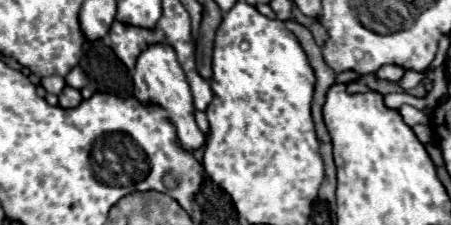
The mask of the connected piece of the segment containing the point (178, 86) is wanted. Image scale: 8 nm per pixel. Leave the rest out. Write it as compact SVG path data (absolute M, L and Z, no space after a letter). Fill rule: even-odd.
M154 43L148 45L136 61L136 71L134 71L134 97L142 103L156 103L160 105L168 119L174 123L176 127L176 135L178 141L184 145L184 149L194 151L198 147L202 147L204 143L204 133L198 129L196 121L194 121L194 103L192 103L192 93L190 93L190 85L186 81L186 75L176 59L176 51L166 45L166 43Z

